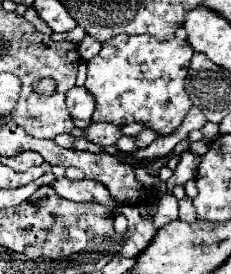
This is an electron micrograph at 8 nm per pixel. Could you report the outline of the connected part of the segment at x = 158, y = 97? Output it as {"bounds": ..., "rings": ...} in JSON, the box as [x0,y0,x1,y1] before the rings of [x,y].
{"bounds":[86,36,192,134],"rings":[[[114,36],[102,44],[98,58],[88,62],[86,90],[96,98],[94,122],[132,124],[144,122],[160,134],[174,132],[192,102],[184,92],[184,76],[190,66],[192,46],[188,40],[172,38],[158,42],[152,36]]]}

